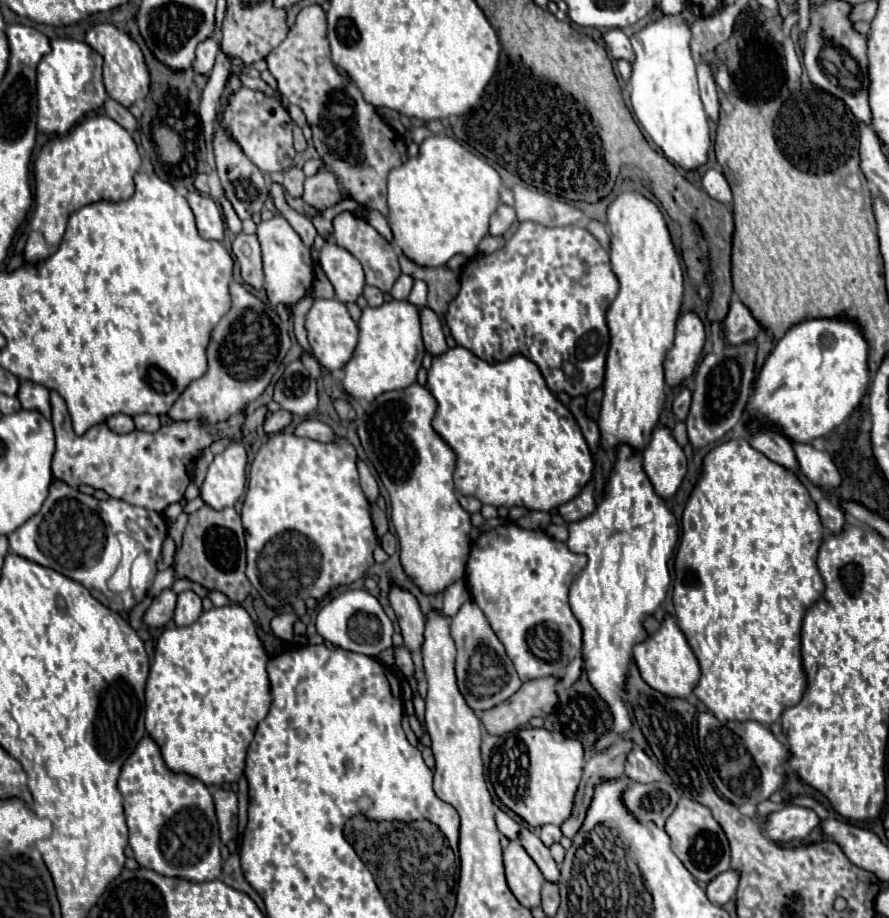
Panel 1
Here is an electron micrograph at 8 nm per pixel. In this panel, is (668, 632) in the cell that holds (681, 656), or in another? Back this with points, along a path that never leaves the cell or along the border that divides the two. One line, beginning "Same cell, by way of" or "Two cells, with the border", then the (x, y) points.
Same cell, by way of (678, 638)

